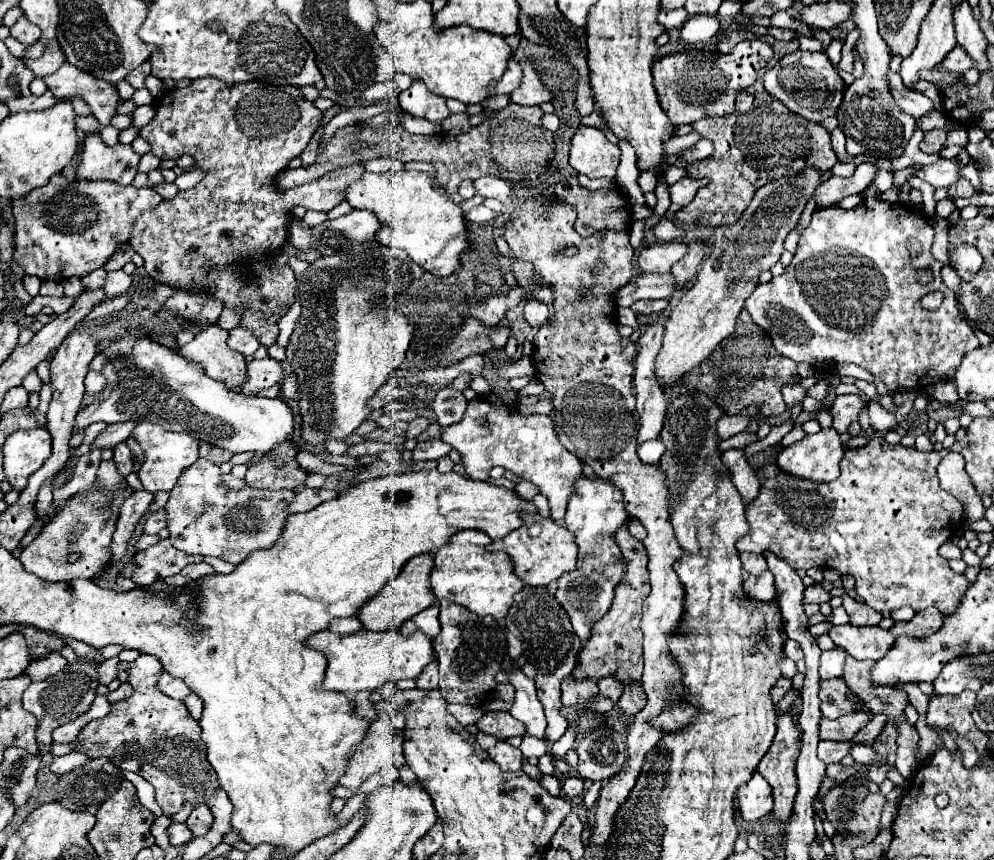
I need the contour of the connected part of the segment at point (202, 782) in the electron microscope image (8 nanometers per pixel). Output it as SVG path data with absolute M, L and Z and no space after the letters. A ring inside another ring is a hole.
M139 655L129 667L131 667L129 669L129 683L131 683L135 693L129 699L113 703L109 715L95 719L93 723L87 723L81 729L81 735L77 737L79 743L75 743L75 749L85 753L91 759L107 757L113 761L115 767L141 775L145 781L149 781L153 785L155 795L157 795L157 803L163 809L163 813L167 817L173 817L185 801L199 805L203 801L201 793L205 789L219 789L219 783L217 783L213 767L207 761L207 749L205 749L205 743L201 739L199 723L195 719L191 719L183 701L175 701L175 699L163 695L157 688L159 677L164 671L161 663L153 655Z

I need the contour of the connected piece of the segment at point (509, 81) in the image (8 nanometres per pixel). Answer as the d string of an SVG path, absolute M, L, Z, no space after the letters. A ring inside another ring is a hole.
M515 59L509 61L509 67L505 71L505 77L497 83L497 87L493 87L493 91L489 93L489 97L495 97L495 95L501 95L501 93L511 93L513 89L517 89L521 83L521 67Z

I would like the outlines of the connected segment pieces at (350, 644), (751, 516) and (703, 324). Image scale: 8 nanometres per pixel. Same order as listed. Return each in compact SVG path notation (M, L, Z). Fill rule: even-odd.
M325 629L321 633L313 633L305 643L311 649L325 653L329 661L323 687L331 691L341 691L341 693L375 691L389 681L417 679L433 659L431 639L421 631L415 631L409 637L403 637L399 631L373 633L373 631L361 629L351 635L341 635Z
M875 437L867 445L843 455L841 475L831 483L795 479L779 471L775 479L761 483L759 497L747 507L745 517L749 533L737 541L737 551L773 551L787 559L787 563L795 569L829 567L841 575L851 575L855 579L855 593L863 599L863 603L881 613L903 605L909 605L917 613L933 605L943 615L949 615L957 611L957 605L971 583L963 573L951 571L947 561L939 555L939 547L963 525L963 503L941 489L935 471L947 453L949 449L923 453L915 447L889 445L885 439Z
M805 167L805 171L795 175L775 179L773 183L757 189L749 207L735 225L721 225L715 229L709 253L697 273L697 281L683 293L665 323L663 347L655 365L655 375L661 387L677 383L687 371L705 361L719 341L735 331L735 321L747 295L757 287L761 271L771 269L779 261L787 233L797 225L805 203L821 183L823 171L817 171L815 167Z

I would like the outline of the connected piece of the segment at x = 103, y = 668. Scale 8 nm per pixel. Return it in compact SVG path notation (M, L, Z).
M113 657L109 661L103 661L99 667L97 667L97 673L99 673L99 679L103 685L109 685L113 679L117 679L117 671L119 671L119 659Z

